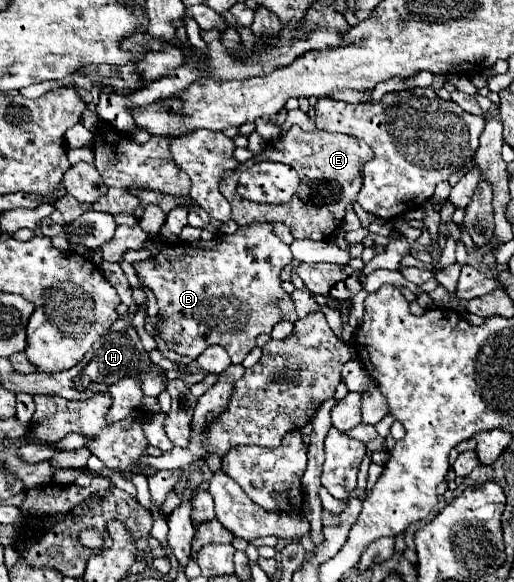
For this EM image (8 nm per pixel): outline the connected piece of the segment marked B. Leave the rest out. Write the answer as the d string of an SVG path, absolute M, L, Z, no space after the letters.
M254 223L250 227L242 227L232 235L216 235L210 241L196 241L196 243L174 243L162 245L156 239L148 239L144 249L158 249L150 259L136 261L134 269L140 281L152 289L156 303L160 307L158 315L158 331L160 339L168 345L170 351L196 359L206 347L222 345L234 363L242 363L248 351L256 345L256 337L262 333L270 333L272 327L284 319L296 321L296 311L290 295L280 287L278 273L292 263L290 247L284 245L274 233L268 223Z

